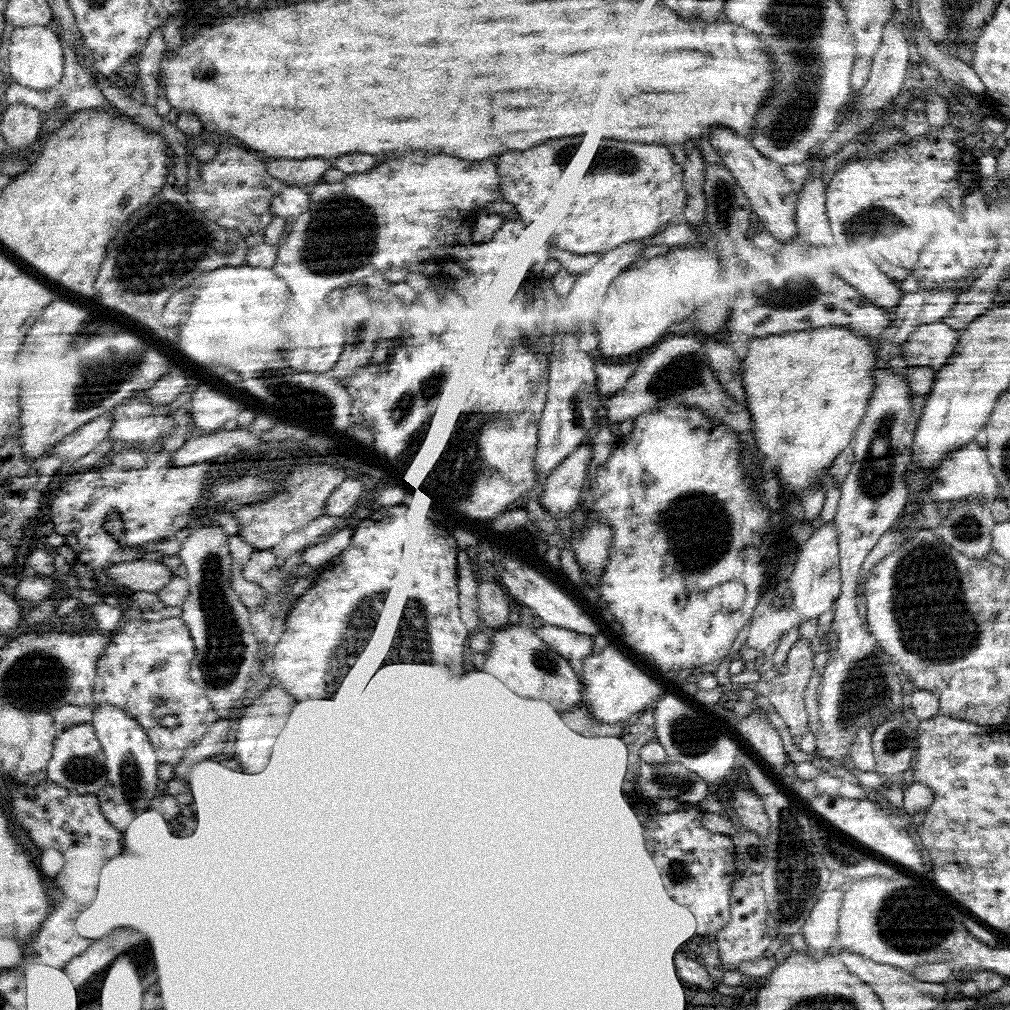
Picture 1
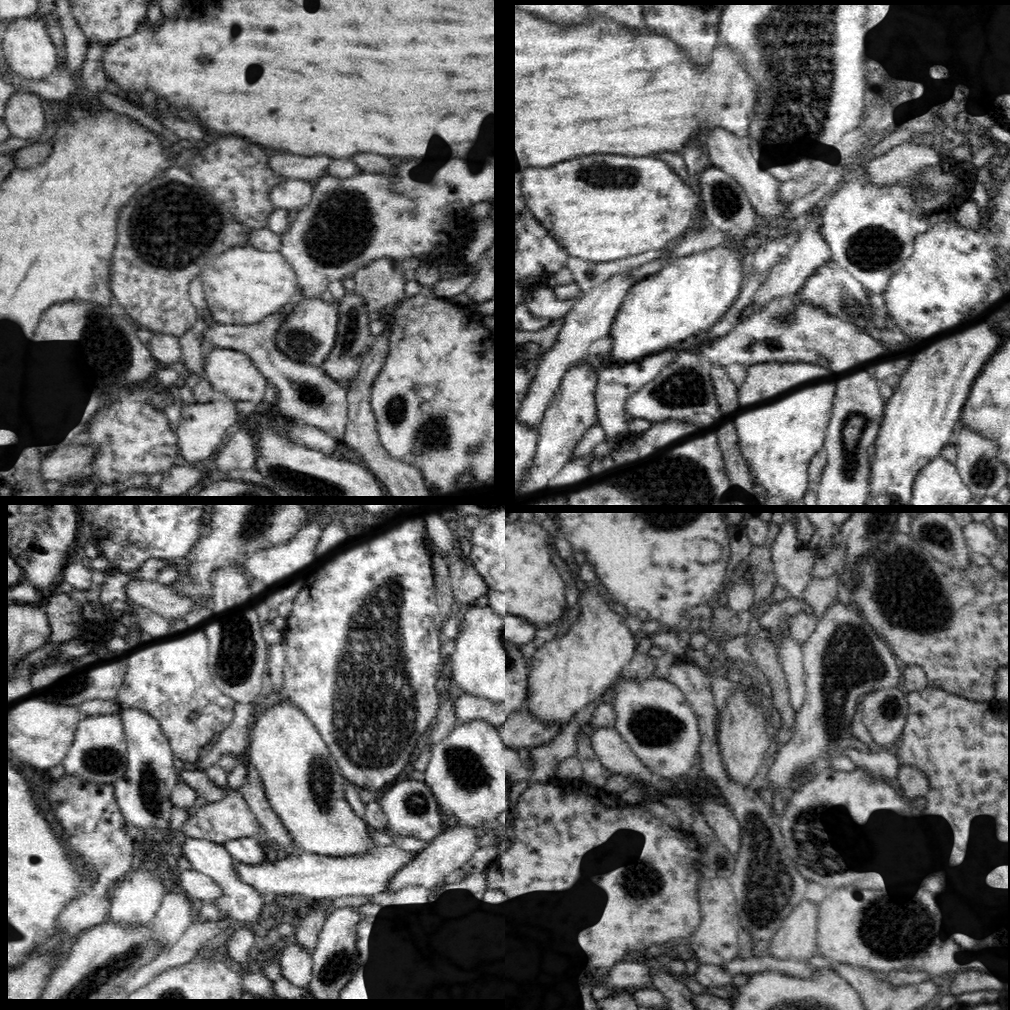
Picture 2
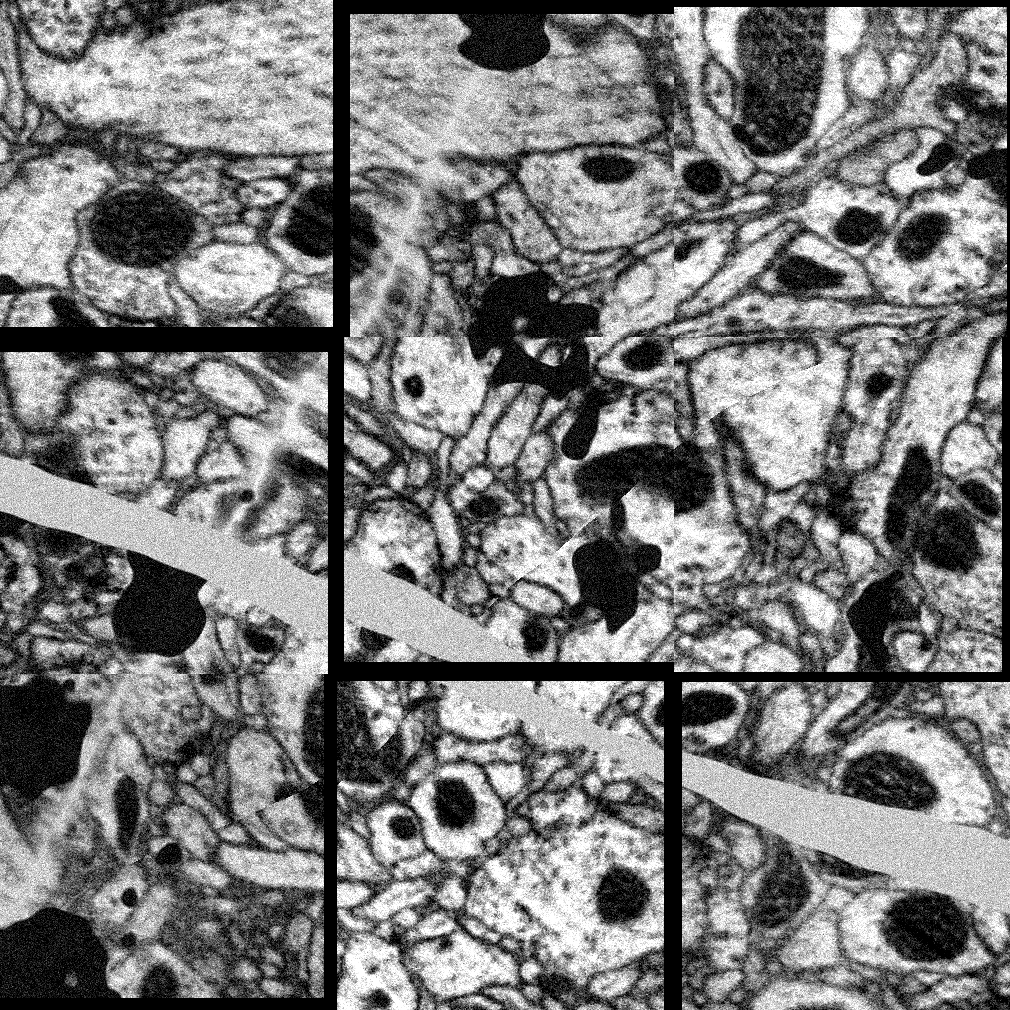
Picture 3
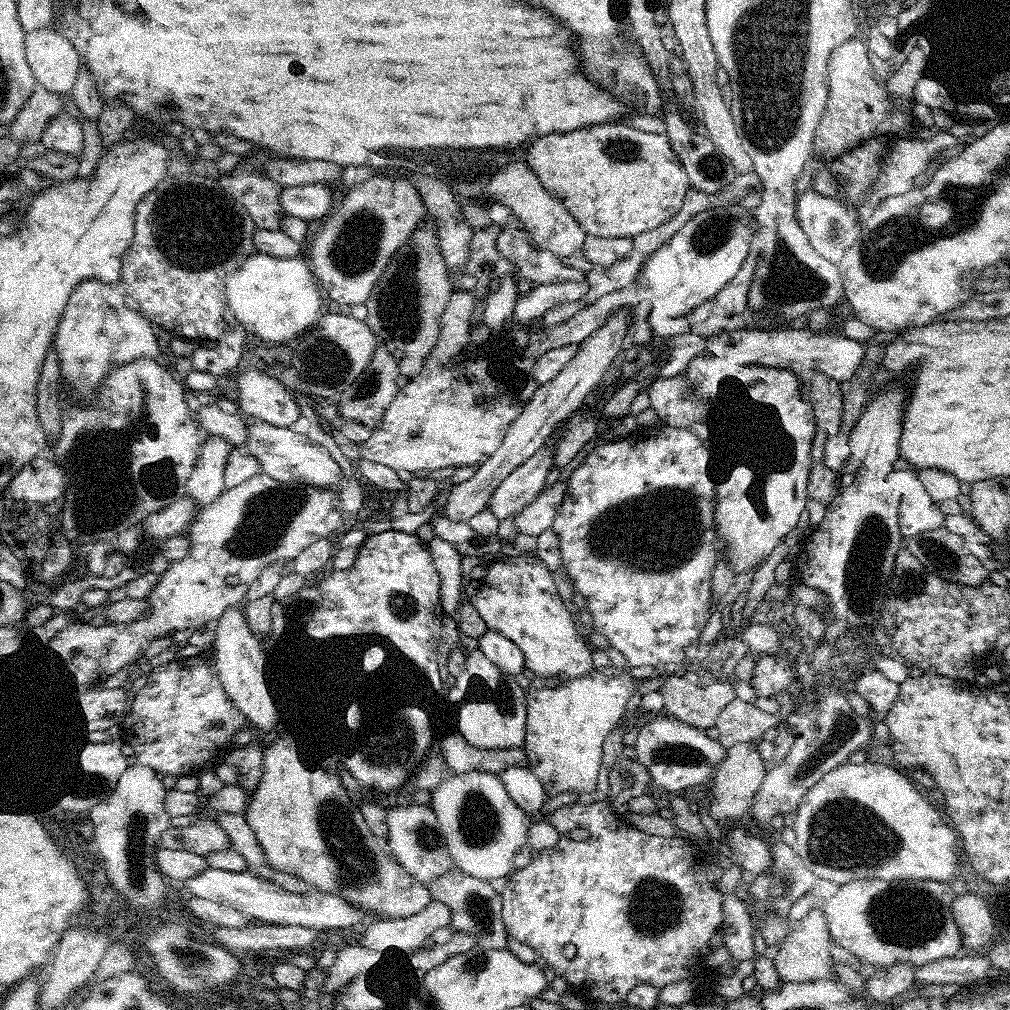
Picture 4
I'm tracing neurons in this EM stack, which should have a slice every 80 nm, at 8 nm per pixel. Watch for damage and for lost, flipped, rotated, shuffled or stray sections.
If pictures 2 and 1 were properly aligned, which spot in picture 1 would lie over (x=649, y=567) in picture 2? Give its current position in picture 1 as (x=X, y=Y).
(x=674, y=622)

